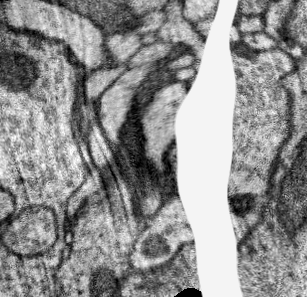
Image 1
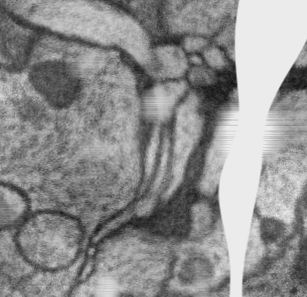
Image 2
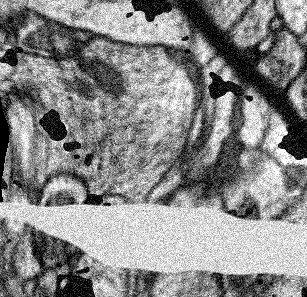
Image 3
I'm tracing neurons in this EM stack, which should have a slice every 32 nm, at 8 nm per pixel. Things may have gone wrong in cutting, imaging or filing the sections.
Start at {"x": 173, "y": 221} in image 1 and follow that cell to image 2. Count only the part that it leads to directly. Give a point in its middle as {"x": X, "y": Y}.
{"x": 206, "y": 259}

